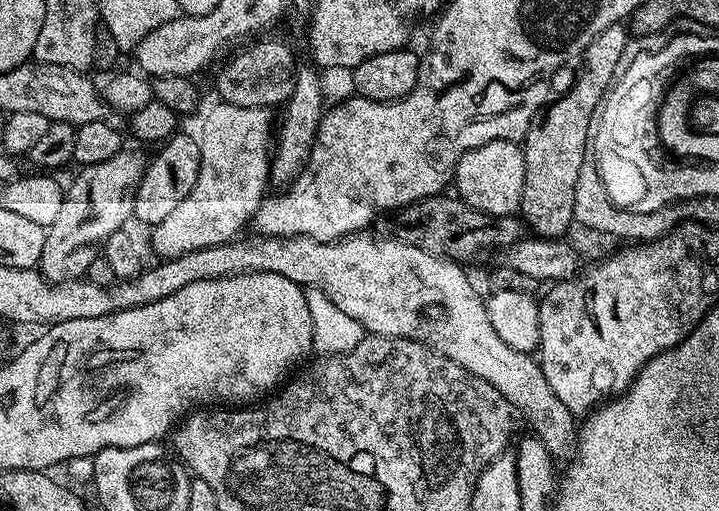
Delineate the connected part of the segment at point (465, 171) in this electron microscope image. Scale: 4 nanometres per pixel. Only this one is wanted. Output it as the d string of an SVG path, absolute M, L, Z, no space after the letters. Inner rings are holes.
M491 140L482 146L470 149L456 164L454 173L454 188L459 199L476 212L485 212L488 216L511 216L519 213L522 186L526 178L526 162L524 149L515 140Z

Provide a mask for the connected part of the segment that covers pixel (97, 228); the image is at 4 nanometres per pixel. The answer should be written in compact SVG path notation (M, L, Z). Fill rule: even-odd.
M121 150L117 156L106 162L89 164L79 169L80 173L67 185L64 201L58 210L58 218L46 229L46 246L42 246L42 258L38 265L41 276L45 276L52 284L61 284L67 280L78 280L87 274L87 268L94 261L102 246L115 231L123 229L127 220L133 219L134 198L138 186L144 177L145 161L139 160L129 150Z

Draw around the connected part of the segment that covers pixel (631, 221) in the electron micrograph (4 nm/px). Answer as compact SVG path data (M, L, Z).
M589 154L582 162L582 170L578 173L576 187L576 215L577 225L589 228L592 232L601 232L604 236L621 236L624 242L647 242L662 238L668 232L679 228L682 223L681 209L676 206L650 210L649 212L635 212L629 208L620 208L612 202L600 181L600 172L596 169L596 158Z

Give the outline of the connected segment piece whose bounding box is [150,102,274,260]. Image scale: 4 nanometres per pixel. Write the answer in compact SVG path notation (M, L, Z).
M216 102L216 105L209 110L204 116L204 129L198 132L200 142L200 153L202 154L202 162L198 170L198 182L194 186L194 190L190 190L190 194L186 194L186 198L182 198L181 204L178 205L167 218L162 218L162 222L155 225L151 229L150 248L153 253L157 252L160 260L169 260L170 258L178 258L182 254L190 254L194 250L202 250L210 246L218 246L219 244L228 244L230 241L237 239L245 231L244 227L253 223L257 210L266 199L264 190L270 186L270 137L274 132L274 116L272 120L273 109L265 106L262 108L251 108L250 106L230 106L223 102Z

